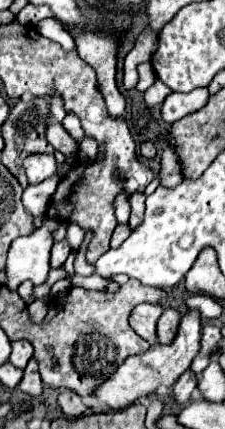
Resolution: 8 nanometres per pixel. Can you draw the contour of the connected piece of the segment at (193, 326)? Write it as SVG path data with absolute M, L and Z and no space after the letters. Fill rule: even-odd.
M191 310L189 314L183 316L177 338L173 340L171 346L155 346L155 348L149 348L145 354L129 356L117 368L115 376L111 376L111 380L105 380L95 390L95 398L109 404L113 410L123 410L131 406L135 400L139 400L141 396L155 394L159 386L167 386L167 388L173 386L175 380L191 366L193 358L197 356L199 342L201 342L201 318L199 318L199 312Z

